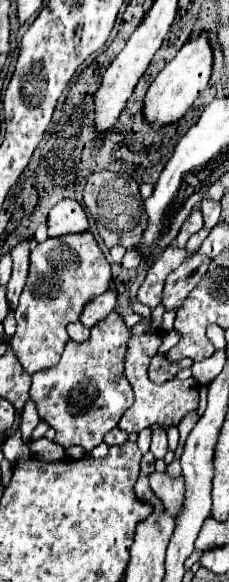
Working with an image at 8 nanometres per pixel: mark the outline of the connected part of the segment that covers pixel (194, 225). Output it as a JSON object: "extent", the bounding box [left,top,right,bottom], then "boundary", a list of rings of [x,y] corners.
{"extent":[176,207,202,247],"boundary":[[[196,207],[194,213],[184,221],[184,225],[182,225],[182,229],[180,229],[178,237],[176,237],[176,245],[186,247],[188,237],[194,235],[196,231],[200,231],[200,229],[202,229],[202,213],[200,213],[200,207]]]}

